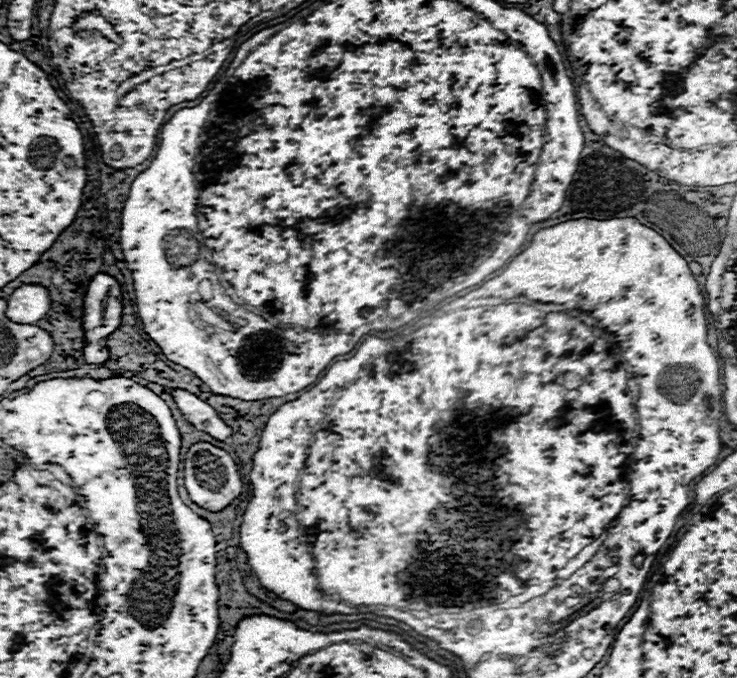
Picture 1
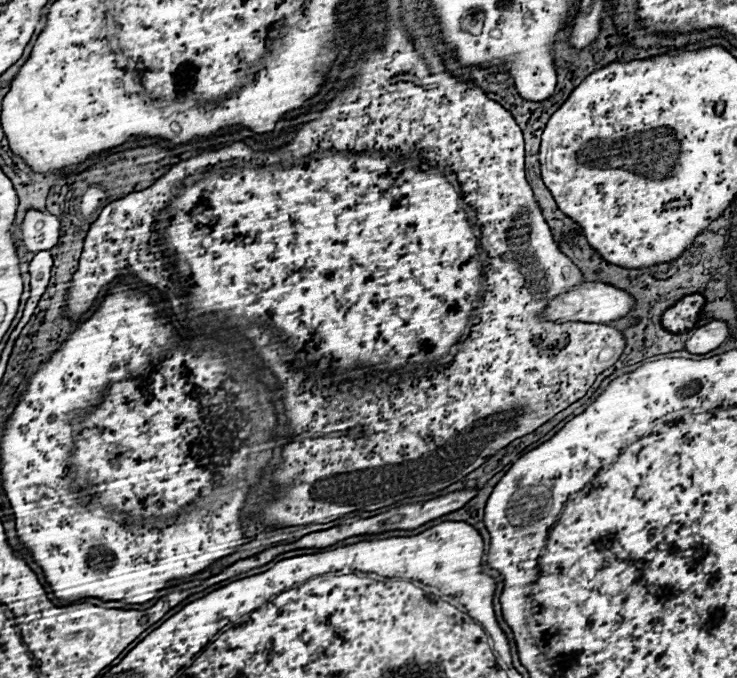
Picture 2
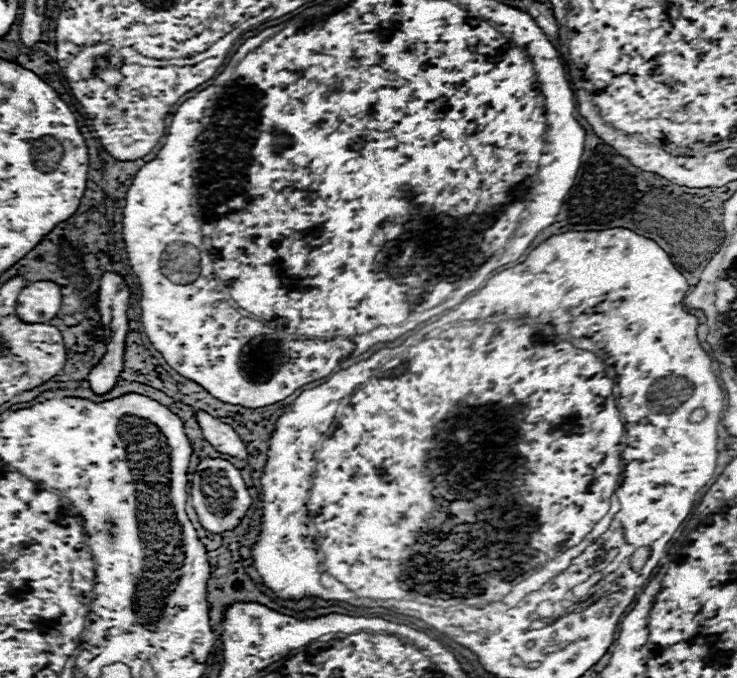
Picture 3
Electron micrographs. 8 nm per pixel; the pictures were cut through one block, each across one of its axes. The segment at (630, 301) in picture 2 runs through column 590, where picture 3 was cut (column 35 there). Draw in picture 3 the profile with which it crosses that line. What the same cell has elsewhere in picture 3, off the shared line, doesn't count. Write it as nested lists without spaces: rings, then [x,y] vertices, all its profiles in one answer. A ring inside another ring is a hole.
[[[32,282],[18,296],[18,316],[24,322],[48,322],[60,312],[60,288],[52,282]]]

